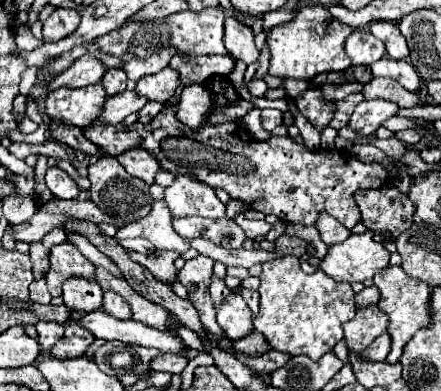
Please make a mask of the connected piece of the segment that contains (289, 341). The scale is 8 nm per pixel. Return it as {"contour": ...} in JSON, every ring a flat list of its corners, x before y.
{"contour":[[293,255,263,263,259,279,261,307,253,323,255,329,265,335,271,349,289,355,307,355,315,361,333,351,333,347,343,339,343,323,355,317,355,293,349,283,337,283,321,269,307,275,301,271,299,259]]}

